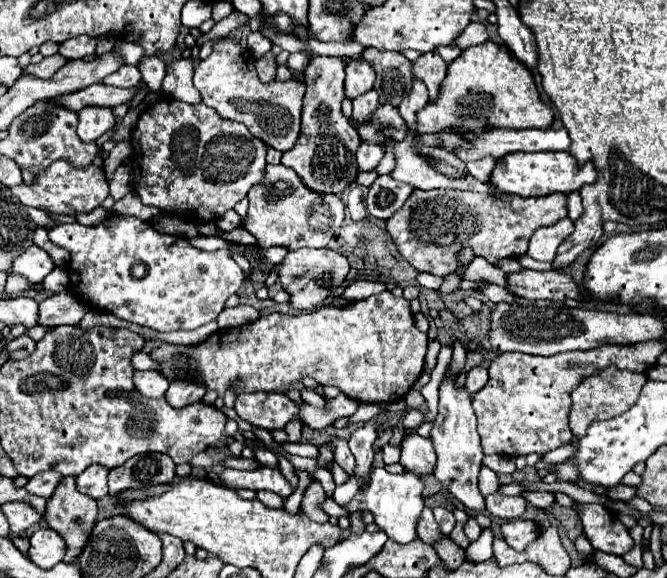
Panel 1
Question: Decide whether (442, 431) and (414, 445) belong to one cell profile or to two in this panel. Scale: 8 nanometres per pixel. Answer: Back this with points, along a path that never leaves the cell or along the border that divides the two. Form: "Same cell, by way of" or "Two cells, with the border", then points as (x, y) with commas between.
Two cells, with the border (430, 437), (433, 439), (434, 449), (436, 452), (436, 466), (434, 473)

